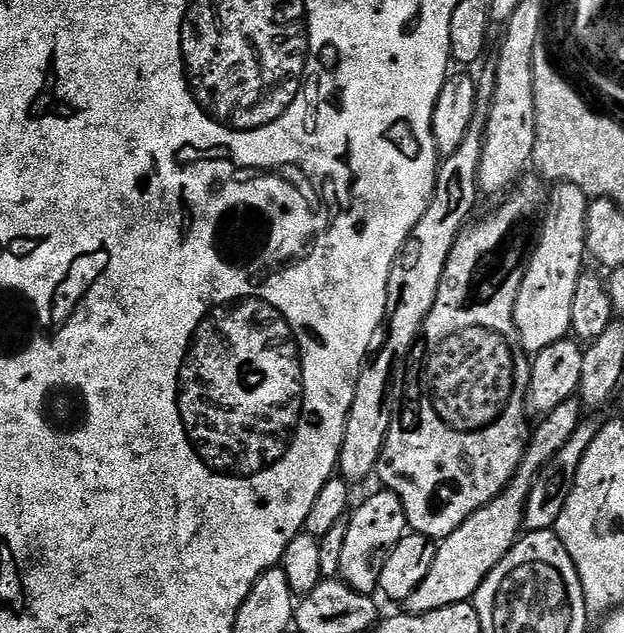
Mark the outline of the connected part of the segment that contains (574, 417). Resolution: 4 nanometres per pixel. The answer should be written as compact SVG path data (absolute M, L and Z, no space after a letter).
M573 397L562 401L562 405L558 405L558 409L549 411L539 420L540 424L537 427L535 424L531 428L528 448L522 457L522 465L518 465L514 477L506 485L503 493L494 497L494 501L490 501L470 517L466 517L466 521L462 521L462 525L458 525L458 529L454 529L454 533L450 533L450 537L439 540L434 565L430 565L430 573L426 573L426 581L422 581L422 585L418 585L418 589L414 589L414 593L410 593L410 597L403 600L402 607L407 614L434 613L434 609L446 609L446 605L466 603L475 596L482 581L486 581L486 577L502 561L502 557L506 557L506 553L510 553L510 549L515 545L517 539L521 538L526 501L530 497L530 489L534 485L534 481L538 477L542 465L546 465L546 461L550 461L550 457L554 457L554 453L558 453L558 449L562 449L562 445L566 445L566 441L570 441L570 433L574 433L574 429L578 429L581 418L582 404L579 398Z

